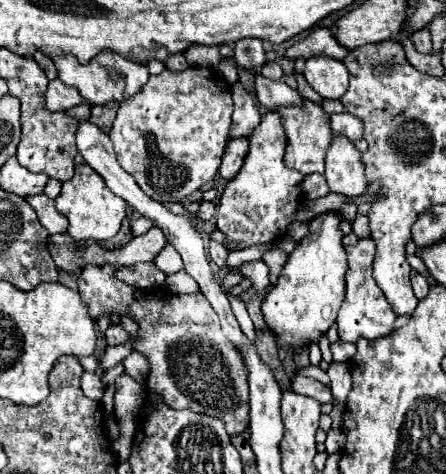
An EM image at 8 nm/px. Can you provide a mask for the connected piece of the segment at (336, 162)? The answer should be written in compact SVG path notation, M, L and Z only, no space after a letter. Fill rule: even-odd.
M335 136L325 158L325 178L331 192L357 198L367 192L361 152L343 136Z

